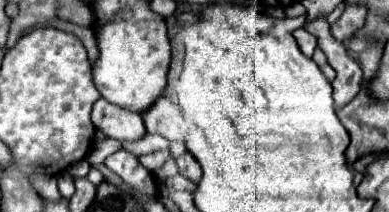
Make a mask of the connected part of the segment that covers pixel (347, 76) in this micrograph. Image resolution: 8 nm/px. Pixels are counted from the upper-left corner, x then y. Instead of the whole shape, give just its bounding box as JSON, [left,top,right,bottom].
[305,16,363,108]

